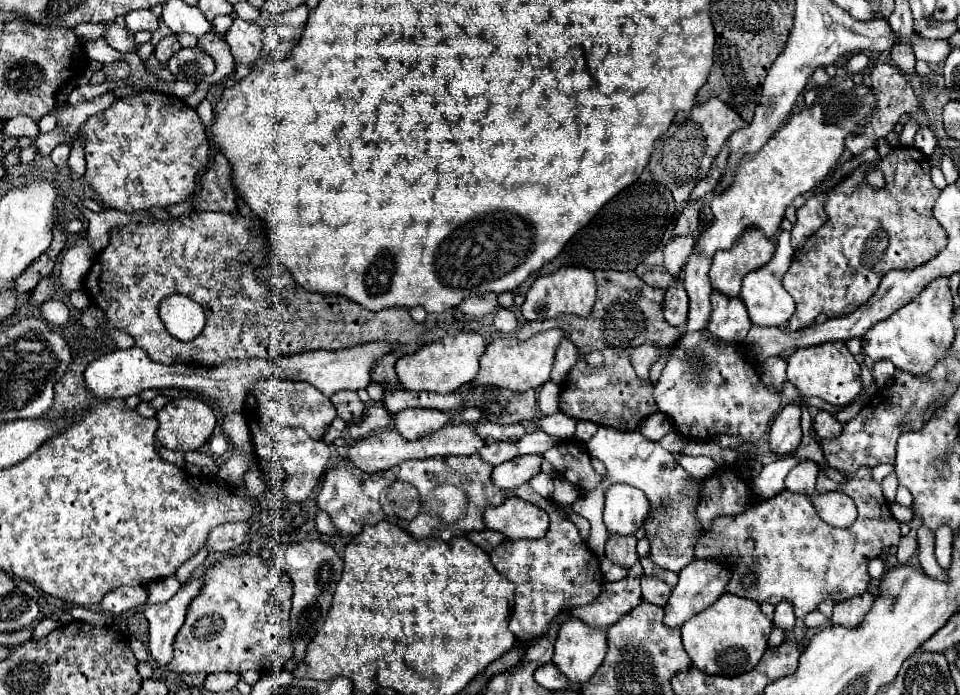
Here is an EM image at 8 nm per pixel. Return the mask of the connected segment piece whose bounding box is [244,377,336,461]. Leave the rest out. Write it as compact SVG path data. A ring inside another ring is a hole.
M282 377L264 379L258 381L246 398L246 415L248 415L248 427L252 435L252 443L257 459L263 461L277 461L279 457L273 451L273 437L280 429L288 427L302 427L308 431L310 437L322 439L328 425L336 417L336 409L332 407L330 399L322 395L316 387L308 383L288 381Z

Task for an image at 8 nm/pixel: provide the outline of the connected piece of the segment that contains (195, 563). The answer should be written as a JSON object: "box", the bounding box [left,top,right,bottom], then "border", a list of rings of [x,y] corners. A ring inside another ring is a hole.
{"box":[175,546,208,584],"border":[[[206,546],[202,547],[199,552],[184,563],[176,572],[175,576],[180,583],[185,584],[195,570],[202,565],[202,562],[207,558],[208,550]]]}

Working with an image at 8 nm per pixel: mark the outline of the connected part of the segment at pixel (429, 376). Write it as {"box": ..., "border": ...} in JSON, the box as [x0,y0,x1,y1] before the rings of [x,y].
{"box":[396,331,486,393],"border":[[[458,331],[446,335],[436,343],[420,347],[412,355],[404,355],[396,363],[396,373],[400,383],[410,391],[434,391],[434,393],[454,393],[460,385],[470,383],[478,373],[478,359],[486,349],[486,339],[476,331]]]}

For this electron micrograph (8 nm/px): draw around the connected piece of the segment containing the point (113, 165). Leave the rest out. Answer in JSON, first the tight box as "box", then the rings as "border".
{"box":[80,93,208,213],"border":[[[168,93],[118,99],[80,127],[86,139],[86,181],[102,203],[124,213],[168,209],[196,191],[198,173],[208,169],[208,137],[198,113]]]}

